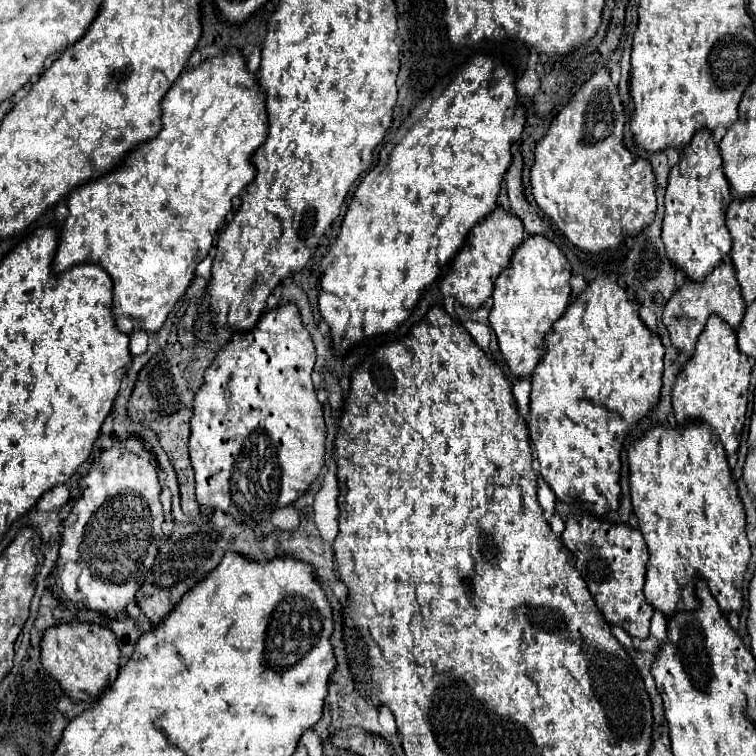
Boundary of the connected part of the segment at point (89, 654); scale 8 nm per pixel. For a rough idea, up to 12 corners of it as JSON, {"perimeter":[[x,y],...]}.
{"perimeter":[[72,621],[44,631],[40,661],[76,703],[118,675],[108,627]]}

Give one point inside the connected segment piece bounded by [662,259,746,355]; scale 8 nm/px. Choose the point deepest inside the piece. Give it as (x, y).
(685, 314)

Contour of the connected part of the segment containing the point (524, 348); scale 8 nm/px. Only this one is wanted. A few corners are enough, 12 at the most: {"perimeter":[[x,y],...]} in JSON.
{"perimeter":[[530,235],[494,283],[490,327],[532,375],[570,303],[570,263]]}

